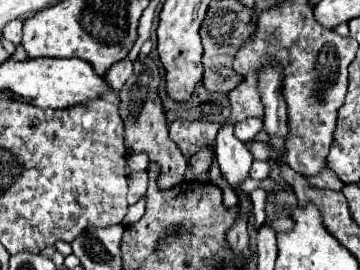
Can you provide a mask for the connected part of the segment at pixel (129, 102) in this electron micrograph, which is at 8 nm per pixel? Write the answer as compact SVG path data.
M140 57L134 63L134 73L124 83L120 95L120 117L124 119L124 145L128 155L132 153L146 153L150 163L156 163L160 167L158 175L158 189L172 189L174 185L184 181L186 171L186 157L176 147L176 143L168 137L168 125L164 119L164 113L150 113L144 115L144 111L162 111L162 101L158 97L158 85L160 85L160 69L150 57Z

